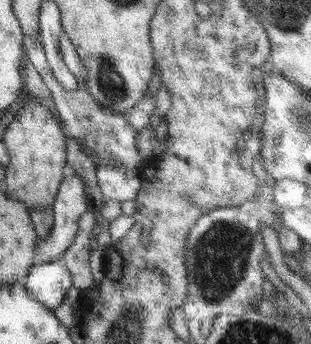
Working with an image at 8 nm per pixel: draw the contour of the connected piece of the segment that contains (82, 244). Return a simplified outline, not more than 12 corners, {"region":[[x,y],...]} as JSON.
{"region":[[91,204],[61,262],[80,290],[96,285],[89,267],[96,218]]}

